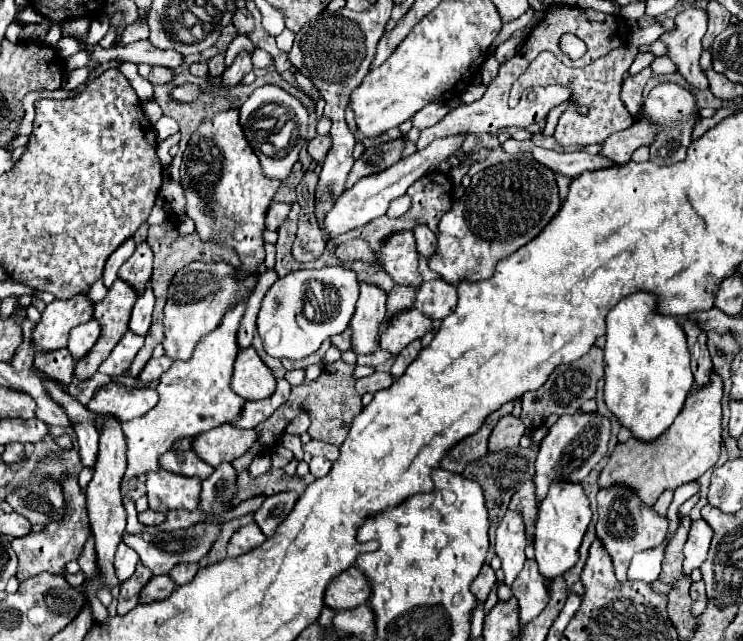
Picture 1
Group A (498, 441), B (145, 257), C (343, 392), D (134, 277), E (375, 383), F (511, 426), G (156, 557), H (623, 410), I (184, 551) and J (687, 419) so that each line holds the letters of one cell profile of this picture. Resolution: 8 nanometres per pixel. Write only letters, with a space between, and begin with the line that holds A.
A F
B D
C
E
G I
H
J

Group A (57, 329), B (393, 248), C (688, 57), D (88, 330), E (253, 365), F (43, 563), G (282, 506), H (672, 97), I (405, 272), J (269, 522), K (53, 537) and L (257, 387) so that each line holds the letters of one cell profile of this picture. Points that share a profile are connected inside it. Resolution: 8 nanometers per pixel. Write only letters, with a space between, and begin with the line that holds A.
A
B I
C
D
E L
F K
G J
H

